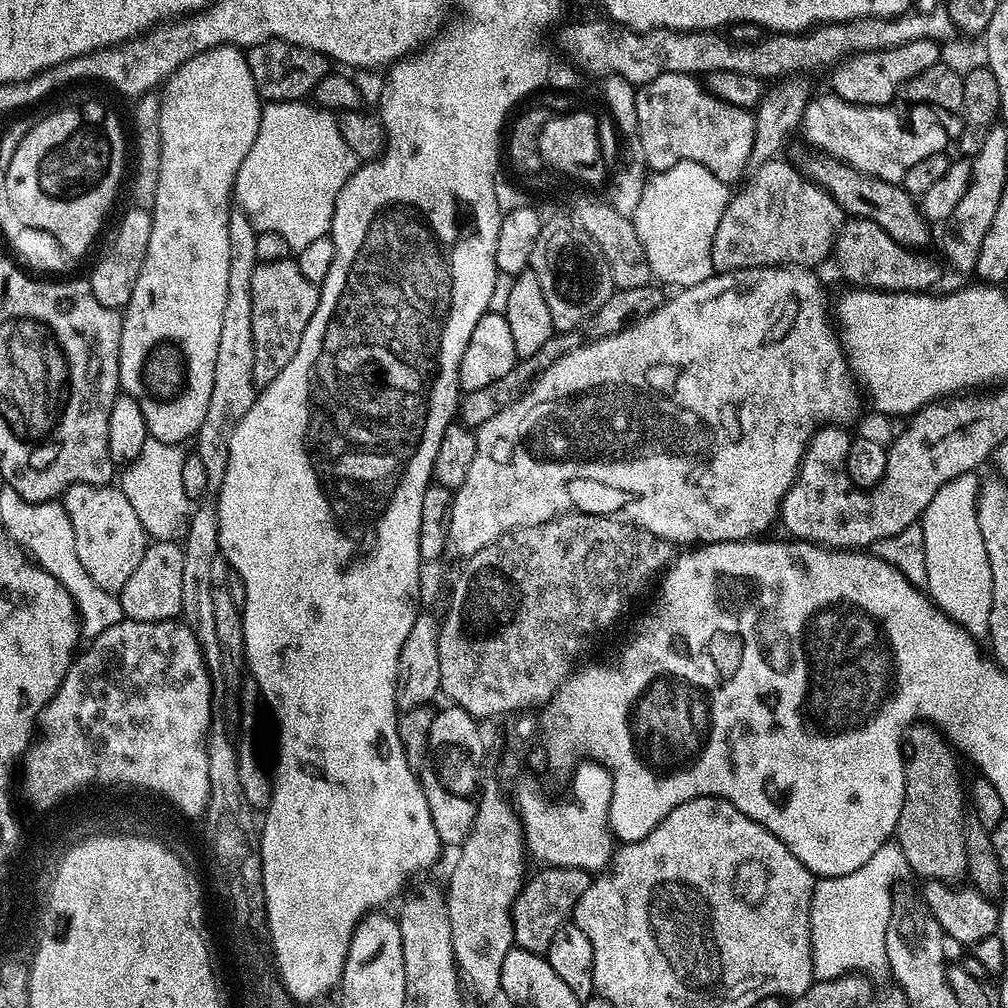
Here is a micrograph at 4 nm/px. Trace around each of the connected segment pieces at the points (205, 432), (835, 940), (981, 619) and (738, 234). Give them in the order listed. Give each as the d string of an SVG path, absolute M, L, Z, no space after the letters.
M229 211L228 229L230 230L230 278L226 285L226 310L222 310L222 335L218 341L218 359L214 362L214 390L210 390L210 406L206 406L206 418L202 418L202 426L194 437L194 455L202 460L206 468L209 491L219 491L226 474L226 466L230 458L230 434L246 418L246 410L254 406L258 395L258 386L254 382L254 322L252 321L254 302L250 298L250 278L254 278L257 266L254 254L254 242L257 230L245 212Z
M889 842L874 850L874 858L851 874L825 876L815 881L810 914L812 974L816 980L833 980L850 972L869 977L888 972L886 930L892 917L892 898L896 880L910 869L900 845Z
M967 472L946 482L946 486L934 494L918 523L924 539L927 595L971 636L984 638L988 634L994 578L990 574L990 558L986 558L986 545L982 543L982 533L978 530L976 495L982 483L978 477L976 472Z
M784 158L768 160L747 177L744 186L737 196L735 193L729 199L722 214L722 222L718 222L718 230L714 230L712 266L717 273L737 272L743 268L785 266L815 269L816 264L833 255L836 235L840 233L840 225L844 223L846 214L838 206L838 202L834 202L834 198L830 198L826 190L822 190L814 181L808 179L801 169L799 172L794 165L787 164Z

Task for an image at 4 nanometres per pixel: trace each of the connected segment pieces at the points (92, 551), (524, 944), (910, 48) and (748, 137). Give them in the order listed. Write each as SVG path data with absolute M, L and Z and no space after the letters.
M75 484L65 490L62 503L66 514L70 514L70 526L74 526L74 542L78 546L78 558L86 574L102 586L102 590L118 594L122 586L134 574L142 554L147 550L150 537L145 532L134 506L118 486L103 484Z
M541 867L527 877L524 887L512 907L512 925L518 929L514 941L515 947L522 950L547 953L554 932L562 930L564 924L572 920L572 911L578 906L578 898L586 894L594 879L593 873L577 868Z
M919 40L903 44L897 48L858 52L847 60L841 60L831 69L831 91L846 102L869 104L870 106L888 106L900 95L900 87L910 78L922 74L922 70L930 70L930 66L941 63L941 45L934 40Z
M662 74L662 78L654 78L654 82L642 84L636 88L636 105L638 106L638 141L640 140L640 152L643 163L652 172L670 170L683 160L698 162L714 174L723 184L735 185L735 180L743 181L749 171L750 150L754 144L755 115L747 108L730 106L722 102L708 91L703 83L700 84L695 75L687 76L678 74Z

